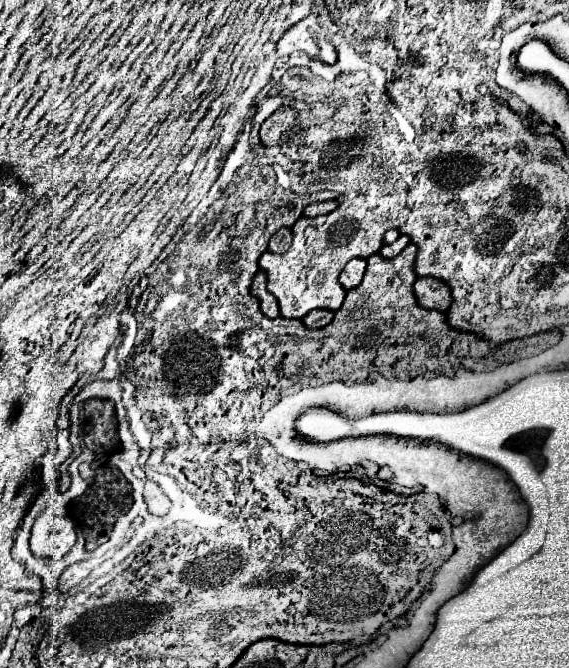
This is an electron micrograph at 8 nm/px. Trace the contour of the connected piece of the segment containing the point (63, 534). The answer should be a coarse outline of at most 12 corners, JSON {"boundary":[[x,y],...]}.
{"boundary":[[45,510],[31,530],[31,552],[61,560],[75,544],[69,518]]}

